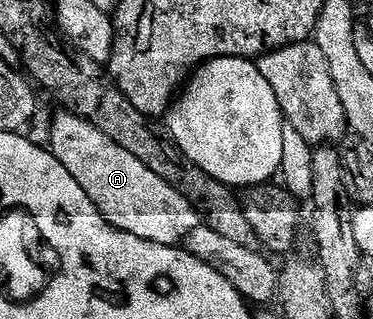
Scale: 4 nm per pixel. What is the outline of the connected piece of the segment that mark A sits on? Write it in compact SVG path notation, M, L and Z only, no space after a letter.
M63 109L58 113L60 115L51 123L49 150L57 161L61 161L61 165L65 165L65 169L69 169L69 177L73 177L73 181L77 181L81 189L85 189L89 201L97 205L107 222L125 233L133 233L133 237L141 237L145 241L153 241L166 247L180 246L189 237L189 233L201 226L194 205L181 192L173 189L173 185L161 181L161 177L157 177L153 169L145 169L145 165L141 165L141 161L137 161L133 153L125 153L125 149L121 149L117 141L109 141L109 137L105 137L101 129L89 125L89 121L85 121L74 111Z

